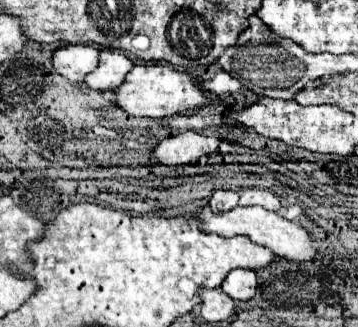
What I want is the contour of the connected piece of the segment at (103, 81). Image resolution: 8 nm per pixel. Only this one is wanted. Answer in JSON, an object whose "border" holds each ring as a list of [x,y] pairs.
{"border":[[[101,50],[101,58],[99,58],[99,66],[95,72],[85,76],[85,82],[89,88],[99,90],[99,92],[109,92],[109,90],[117,90],[117,86],[123,84],[125,74],[133,68],[135,64],[119,52],[111,52],[111,50]]]}

